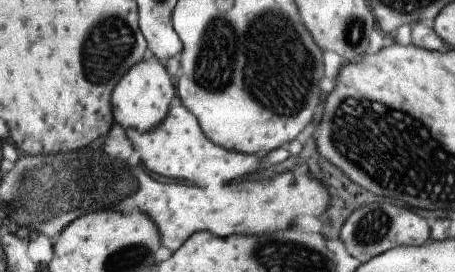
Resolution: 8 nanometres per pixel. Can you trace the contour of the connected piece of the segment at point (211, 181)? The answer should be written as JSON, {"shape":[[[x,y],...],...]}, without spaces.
{"shape":[[[173,105],[168,113],[167,120],[159,128],[152,129],[150,133],[138,133],[136,129],[127,129],[126,139],[132,143],[135,155],[152,172],[162,176],[177,179],[208,189],[218,191],[222,185],[230,181],[240,181],[260,167],[260,159],[254,155],[242,155],[238,151],[225,149],[216,145],[200,126],[199,119],[184,105]]]}

